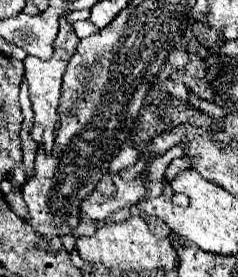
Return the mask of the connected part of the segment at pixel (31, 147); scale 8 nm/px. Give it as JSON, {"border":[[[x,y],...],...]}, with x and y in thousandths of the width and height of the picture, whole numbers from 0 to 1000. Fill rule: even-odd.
{"border":[[[126,394],[118,408],[92,408],[92,412],[109,415],[109,444],[101,444],[101,437],[92,440],[92,451],[101,451],[101,458],[88,458],[84,469],[84,505],[92,516],[97,592],[105,599],[105,621],[113,632],[109,653],[118,653],[139,632],[143,581],[160,523],[139,509],[139,502],[126,491],[126,473],[143,437],[139,397]]]}

